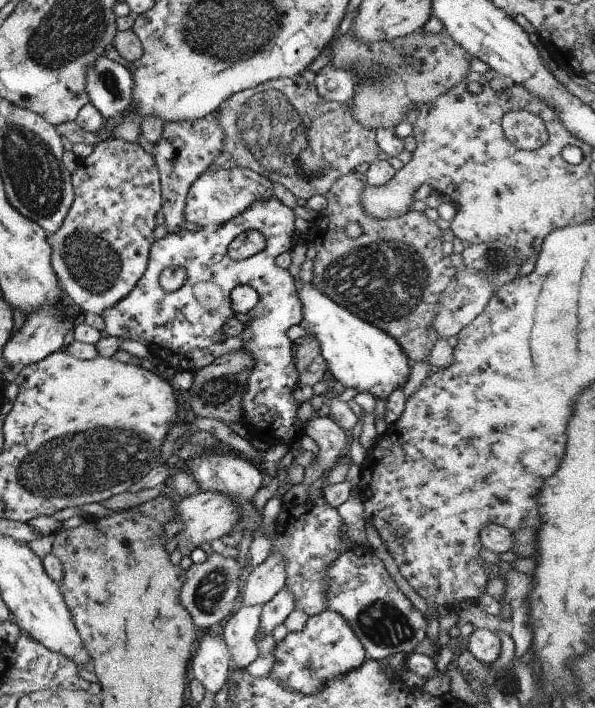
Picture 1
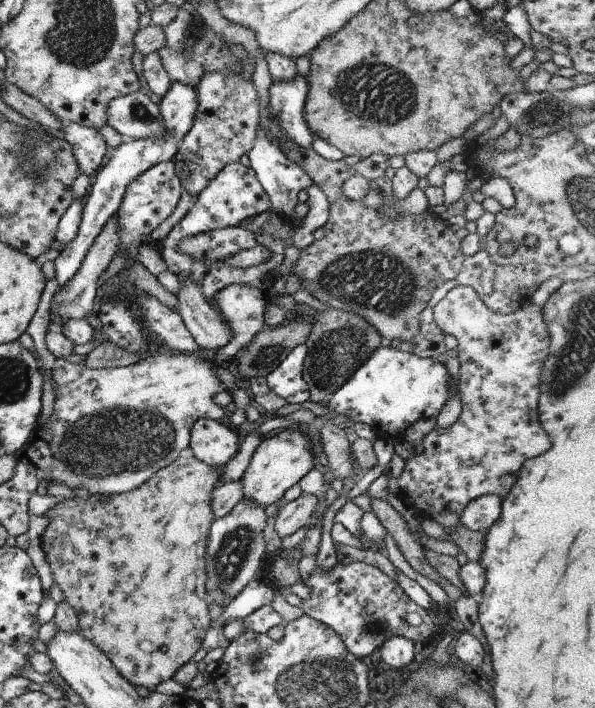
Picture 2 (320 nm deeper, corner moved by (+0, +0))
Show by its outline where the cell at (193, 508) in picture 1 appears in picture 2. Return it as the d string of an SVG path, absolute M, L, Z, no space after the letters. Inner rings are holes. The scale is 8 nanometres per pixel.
M300 426L285 428L283 432L261 440L239 480L241 500L245 498L263 508L278 501L290 486L294 486L301 478L310 475L316 464L311 453L309 440Z

